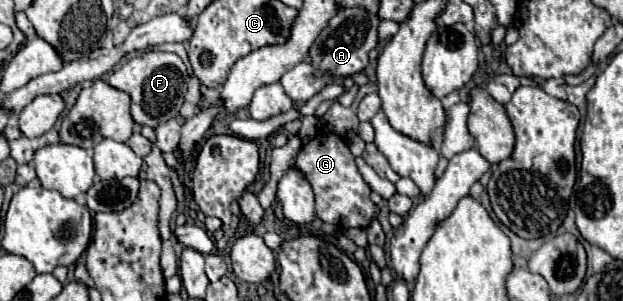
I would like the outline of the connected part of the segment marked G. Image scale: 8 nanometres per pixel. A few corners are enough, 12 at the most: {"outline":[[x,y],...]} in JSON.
{"outline":[[320,132],[296,168],[316,216],[366,228],[378,206],[348,142]]}

